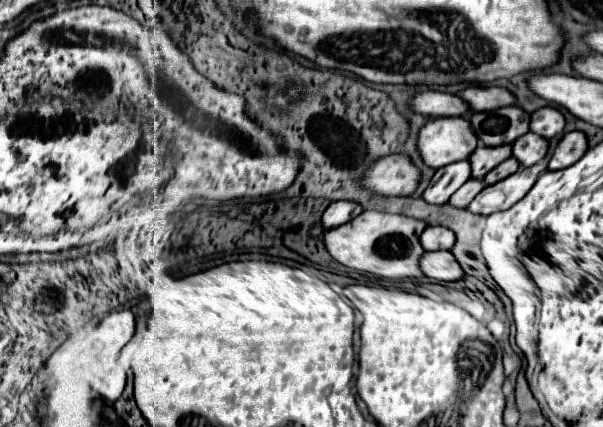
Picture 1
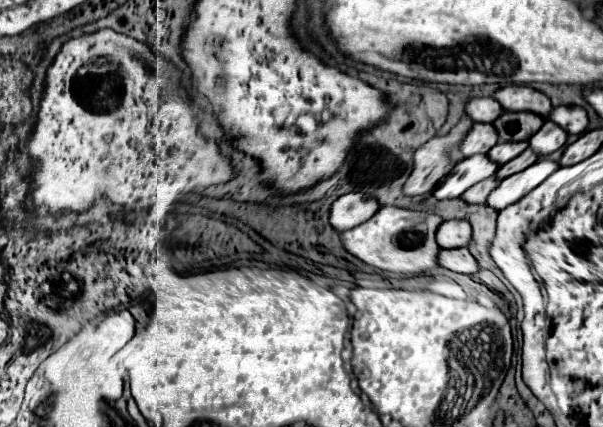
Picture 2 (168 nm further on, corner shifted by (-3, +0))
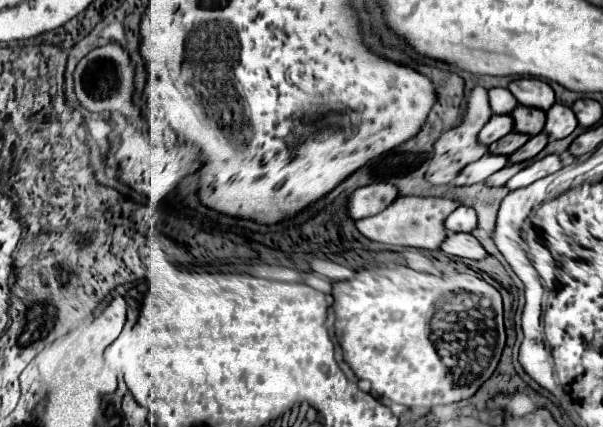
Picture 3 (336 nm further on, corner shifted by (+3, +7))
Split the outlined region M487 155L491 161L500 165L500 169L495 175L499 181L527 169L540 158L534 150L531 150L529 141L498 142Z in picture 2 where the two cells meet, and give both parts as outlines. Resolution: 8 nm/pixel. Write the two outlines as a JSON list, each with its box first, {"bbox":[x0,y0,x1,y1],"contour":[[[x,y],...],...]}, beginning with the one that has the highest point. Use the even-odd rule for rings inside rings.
[{"bbox":[488,141,529,165],"contour":[[[517,141],[507,143],[497,143],[495,147],[490,149],[488,158],[491,161],[498,163],[498,165],[504,165],[507,161],[514,159],[517,155],[521,155],[529,146],[529,141]]]},{"bbox":[495,146,539,181],"contour":[[[528,146],[521,155],[517,155],[514,159],[507,161],[504,165],[501,165],[498,172],[496,172],[495,177],[499,179],[499,181],[503,181],[503,179],[507,179],[510,175],[519,173],[520,171],[530,167],[530,165],[534,165],[539,158],[538,154]]]}]

